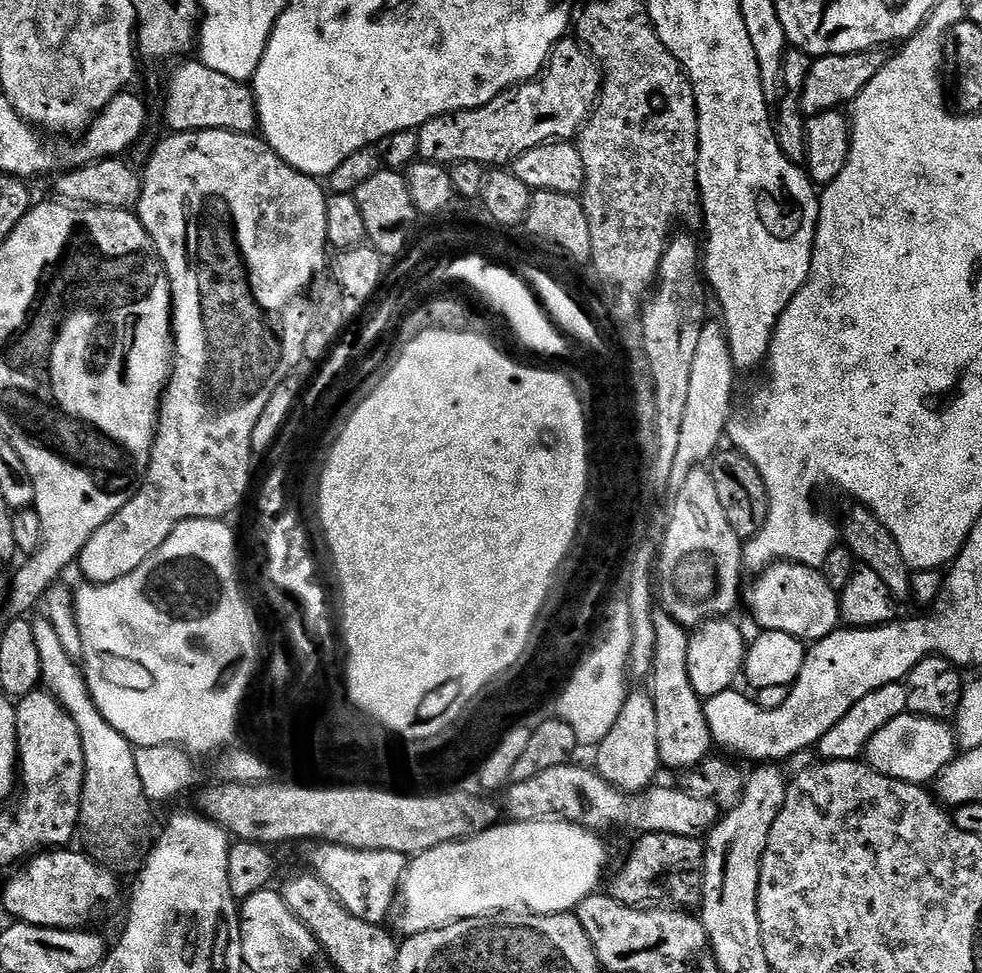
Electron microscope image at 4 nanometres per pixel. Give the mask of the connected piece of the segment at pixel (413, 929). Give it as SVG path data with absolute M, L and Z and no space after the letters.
M517 820L497 823L468 840L455 840L452 844L423 852L421 856L413 856L404 871L404 879L400 881L395 931L407 938L479 916L523 912L545 916L572 912L576 905L599 889L596 887L604 872L604 844L596 836L599 835L593 829L572 824L569 820Z

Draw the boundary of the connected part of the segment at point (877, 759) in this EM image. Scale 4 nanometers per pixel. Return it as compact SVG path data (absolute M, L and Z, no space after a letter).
M905 714L886 722L874 738L870 738L866 763L872 771L902 782L927 785L935 781L942 769L958 755L958 737L951 723L925 716Z

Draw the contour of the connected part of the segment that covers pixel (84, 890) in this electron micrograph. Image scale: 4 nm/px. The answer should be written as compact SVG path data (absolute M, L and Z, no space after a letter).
M68 846L41 850L9 875L13 876L4 888L4 908L13 921L39 928L80 930L91 925L88 924L91 920L107 914L108 907L120 896L117 873L97 862L87 851L72 850Z

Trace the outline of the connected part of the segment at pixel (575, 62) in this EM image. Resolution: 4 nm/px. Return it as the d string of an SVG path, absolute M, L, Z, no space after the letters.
M576 38L559 40L548 56L543 72L535 80L526 84L518 84L507 88L498 98L494 98L481 108L468 108L465 112L447 112L444 116L436 116L418 129L418 150L420 159L431 164L451 166L458 162L474 162L485 166L508 166L519 158L526 150L534 150L534 146L542 146L549 142L568 142L579 137L580 130L596 102L600 98L602 73L597 61L592 59L591 52Z

